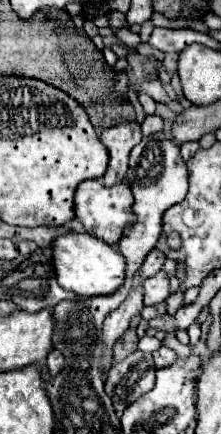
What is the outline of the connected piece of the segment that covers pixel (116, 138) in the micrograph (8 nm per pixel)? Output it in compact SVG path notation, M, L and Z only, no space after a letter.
M122 122L122 124L102 130L100 140L110 152L110 164L108 164L106 174L102 176L104 186L112 186L124 180L128 172L130 150L140 142L140 138L142 138L142 132L140 132L138 122Z

